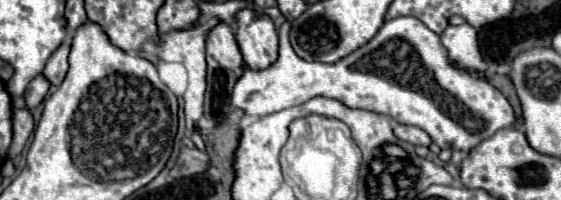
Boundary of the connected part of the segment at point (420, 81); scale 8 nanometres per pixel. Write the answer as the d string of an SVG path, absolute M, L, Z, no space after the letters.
M401 17L401 19L385 21L369 43L365 43L363 47L359 47L357 51L339 59L333 65L325 65L317 61L307 63L299 59L289 45L289 23L285 21L279 29L279 59L269 69L263 71L247 69L231 93L231 105L243 109L247 115L267 115L293 105L301 105L313 97L329 97L329 99L337 99L339 103L345 103L345 107L349 109L377 111L379 115L389 115L397 123L415 125L423 129L431 137L431 141L437 143L439 147L465 149L465 151L473 149L483 139L491 137L495 131L503 127L511 127L515 121L513 107L501 95L501 91L495 89L491 83L483 79L475 79L467 71L455 67L449 61L447 49L443 47L439 35L427 29L417 17Z

